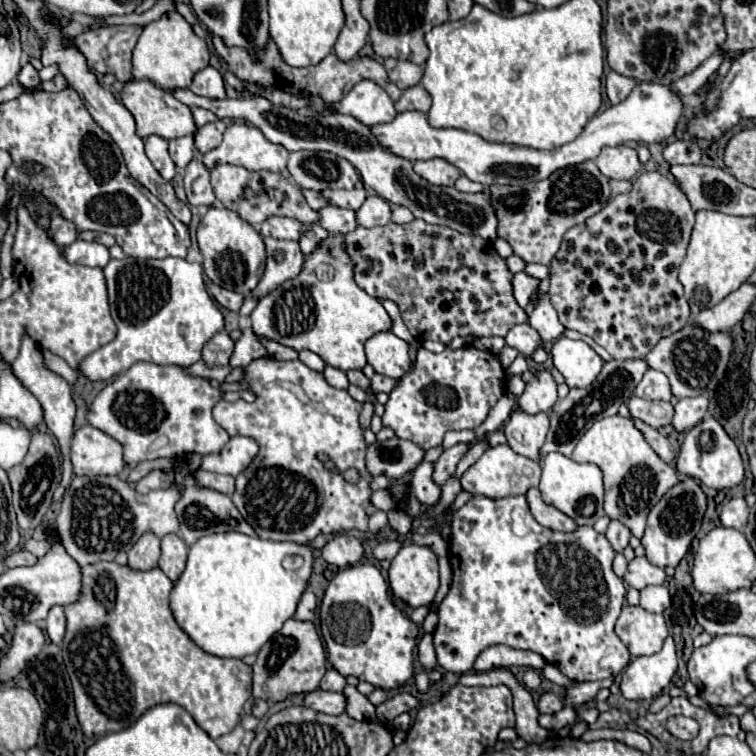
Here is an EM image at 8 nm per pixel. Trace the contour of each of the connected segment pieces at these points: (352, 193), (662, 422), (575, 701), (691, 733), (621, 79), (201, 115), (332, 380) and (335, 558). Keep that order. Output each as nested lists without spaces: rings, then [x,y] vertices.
[[[352,188],[352,190],[324,190],[322,192],[326,198],[330,198],[332,206],[340,206],[340,208],[360,208],[360,204],[364,204],[364,200],[368,198],[368,192],[362,188]]]
[[[632,398],[628,402],[628,408],[634,418],[646,422],[652,428],[668,426],[674,412],[670,402],[656,402],[656,400],[644,400],[644,398]]]
[[[574,682],[574,686],[566,688],[568,694],[566,694],[564,702],[568,706],[578,706],[586,700],[592,700],[600,688],[606,688],[604,682]]]
[[[681,716],[670,717],[670,720],[667,720],[666,728],[672,736],[676,736],[680,740],[692,740],[692,738],[696,738],[694,722],[692,720],[683,720]]]
[[[610,72],[606,76],[606,92],[612,104],[622,102],[632,92],[634,86],[636,86],[636,80],[632,80],[630,76],[620,76],[618,72]]]
[[[190,108],[190,110],[192,110],[194,122],[196,122],[198,128],[204,126],[204,124],[208,124],[208,122],[214,122],[216,120],[216,116],[210,110],[204,110],[204,108]]]
[[[326,366],[324,378],[326,378],[326,382],[328,382],[330,386],[334,386],[334,388],[348,388],[348,386],[350,386],[346,374],[344,374],[342,370],[338,370],[338,368],[332,368],[332,366]]]
[[[336,536],[322,548],[322,558],[338,568],[348,568],[358,564],[364,556],[364,546],[360,540],[350,536]]]

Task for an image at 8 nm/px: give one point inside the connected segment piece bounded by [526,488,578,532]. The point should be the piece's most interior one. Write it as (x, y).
(547, 516)

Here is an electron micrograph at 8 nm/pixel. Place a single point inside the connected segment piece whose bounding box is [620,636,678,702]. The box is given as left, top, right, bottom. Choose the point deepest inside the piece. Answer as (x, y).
(644, 679)

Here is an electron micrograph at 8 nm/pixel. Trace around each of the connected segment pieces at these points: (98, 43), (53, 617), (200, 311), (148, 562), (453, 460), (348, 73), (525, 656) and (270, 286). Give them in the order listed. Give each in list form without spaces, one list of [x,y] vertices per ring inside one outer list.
[[[106,26],[84,32],[72,44],[86,56],[90,70],[114,74],[118,82],[132,80],[132,48],[144,26]]]
[[[54,606],[46,618],[46,632],[54,644],[62,644],[64,632],[66,632],[66,616],[60,606]]]
[[[162,258],[162,260],[110,260],[104,268],[108,294],[110,294],[110,310],[112,320],[118,326],[118,336],[86,356],[78,368],[92,382],[110,380],[116,374],[126,372],[136,362],[154,362],[154,364],[176,364],[176,366],[192,366],[200,360],[204,344],[220,330],[224,330],[224,318],[218,310],[216,302],[208,296],[204,286],[204,270],[198,262],[188,262],[184,258]]]
[[[144,534],[128,550],[128,566],[136,570],[152,570],[160,560],[160,540],[154,534]]]
[[[458,442],[456,446],[442,452],[442,456],[436,460],[436,470],[434,470],[434,482],[438,486],[442,486],[454,474],[458,462],[464,458],[464,452],[468,452],[468,448],[472,448],[470,442]]]
[[[214,36],[214,48],[218,52],[218,56],[222,58],[222,68],[234,72],[240,80],[246,80],[246,82],[258,82],[262,86],[270,86],[270,88],[280,88],[284,92],[290,92],[290,94],[296,94],[296,96],[310,96],[310,94],[318,94],[322,96],[328,104],[332,102],[340,102],[350,90],[354,84],[358,84],[362,78],[368,78],[368,80],[374,80],[378,86],[382,86],[390,98],[396,102],[400,100],[402,96],[402,90],[396,88],[396,84],[392,84],[388,80],[388,74],[384,70],[382,64],[378,64],[376,60],[372,58],[356,58],[352,62],[340,62],[334,54],[326,56],[318,66],[310,66],[310,68],[292,68],[288,64],[284,64],[284,60],[280,58],[280,52],[276,48],[276,44],[270,40],[266,50],[260,54],[260,62],[254,64],[252,62],[252,56],[244,50],[244,48],[228,48],[224,46],[224,42],[220,38]]]
[[[490,646],[486,648],[474,662],[476,672],[488,672],[494,668],[510,668],[510,666],[528,666],[534,670],[542,670],[548,662],[538,652],[514,650],[508,646]]]
[[[264,238],[264,244],[266,244],[266,256],[268,256],[266,270],[256,290],[252,290],[252,296],[258,296],[258,298],[266,296],[282,282],[298,276],[300,268],[304,268],[304,254],[300,252],[298,242]]]

